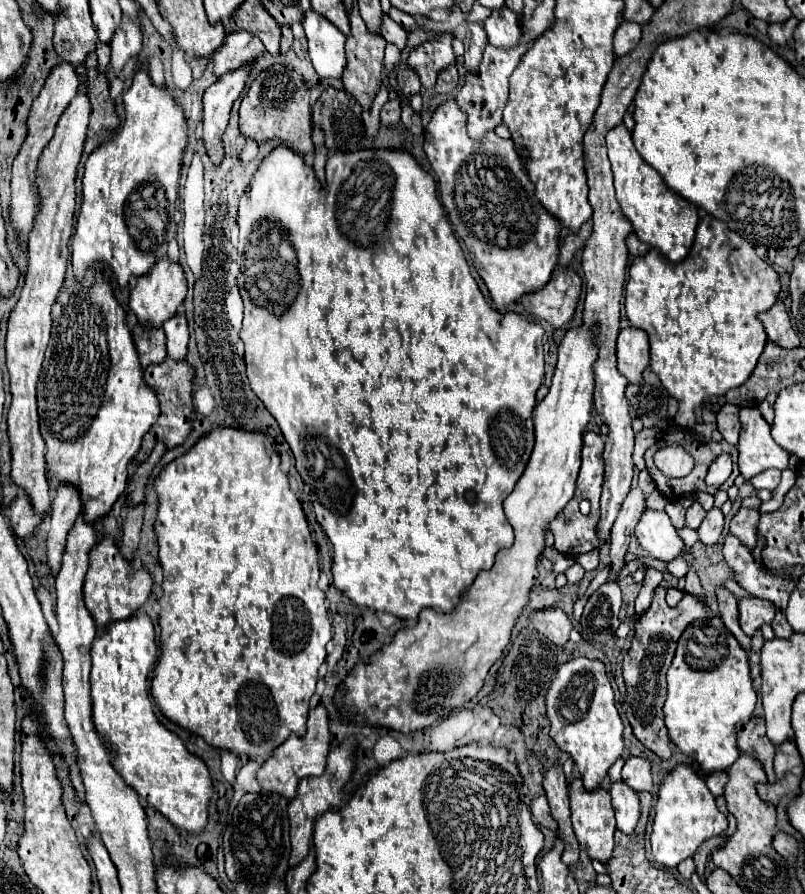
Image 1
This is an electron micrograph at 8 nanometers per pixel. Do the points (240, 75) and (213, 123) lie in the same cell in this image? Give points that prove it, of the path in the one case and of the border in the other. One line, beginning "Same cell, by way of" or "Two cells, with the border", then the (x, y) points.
Same cell, by way of (223, 90), (216, 120)

